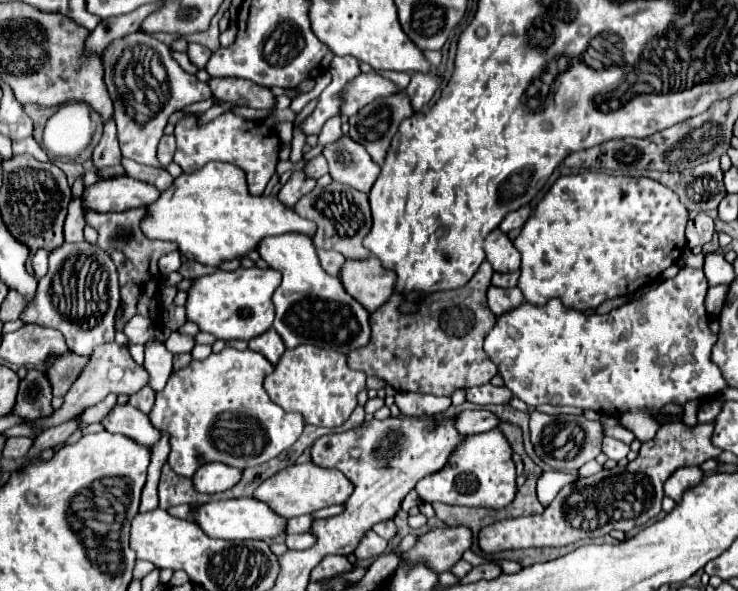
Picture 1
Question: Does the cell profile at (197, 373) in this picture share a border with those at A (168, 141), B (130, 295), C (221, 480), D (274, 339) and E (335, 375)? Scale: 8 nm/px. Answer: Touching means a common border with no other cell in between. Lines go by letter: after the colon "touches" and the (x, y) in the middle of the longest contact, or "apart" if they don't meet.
A: apart
B: apart
C: touches (217, 462)
D: touches (263, 355)
E: touches (276, 402)

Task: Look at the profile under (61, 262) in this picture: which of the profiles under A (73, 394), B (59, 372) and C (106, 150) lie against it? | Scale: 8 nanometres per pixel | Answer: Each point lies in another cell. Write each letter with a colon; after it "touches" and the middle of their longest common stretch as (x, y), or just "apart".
A: touches (99, 345)
B: touches (77, 354)
C: apart

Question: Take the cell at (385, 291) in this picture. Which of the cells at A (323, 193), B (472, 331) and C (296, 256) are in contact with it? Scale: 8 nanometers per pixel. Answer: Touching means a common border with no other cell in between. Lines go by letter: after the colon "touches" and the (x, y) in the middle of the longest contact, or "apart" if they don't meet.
A: touches (359, 259)
B: touches (383, 303)
C: touches (352, 296)

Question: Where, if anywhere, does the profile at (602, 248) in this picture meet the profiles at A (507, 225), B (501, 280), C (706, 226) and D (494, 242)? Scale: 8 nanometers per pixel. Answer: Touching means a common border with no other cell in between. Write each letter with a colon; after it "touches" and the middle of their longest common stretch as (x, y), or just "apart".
A: touches (527, 219)
B: touches (519, 277)
C: touches (684, 231)
D: touches (519, 254)

